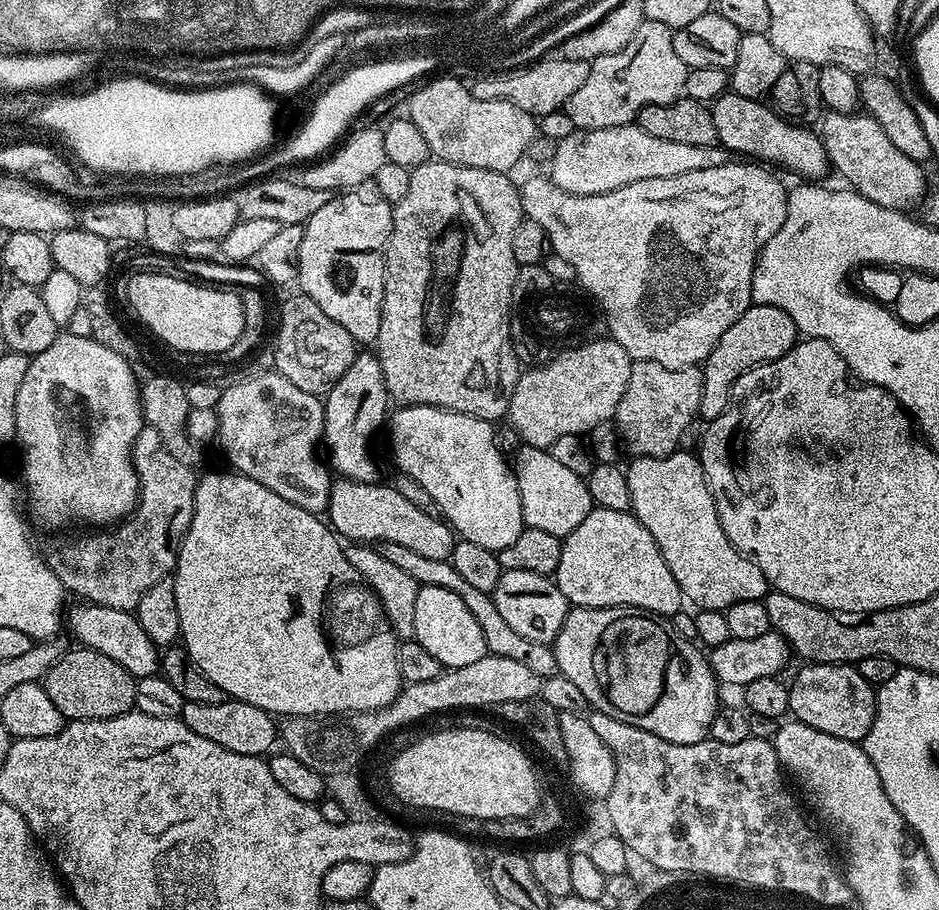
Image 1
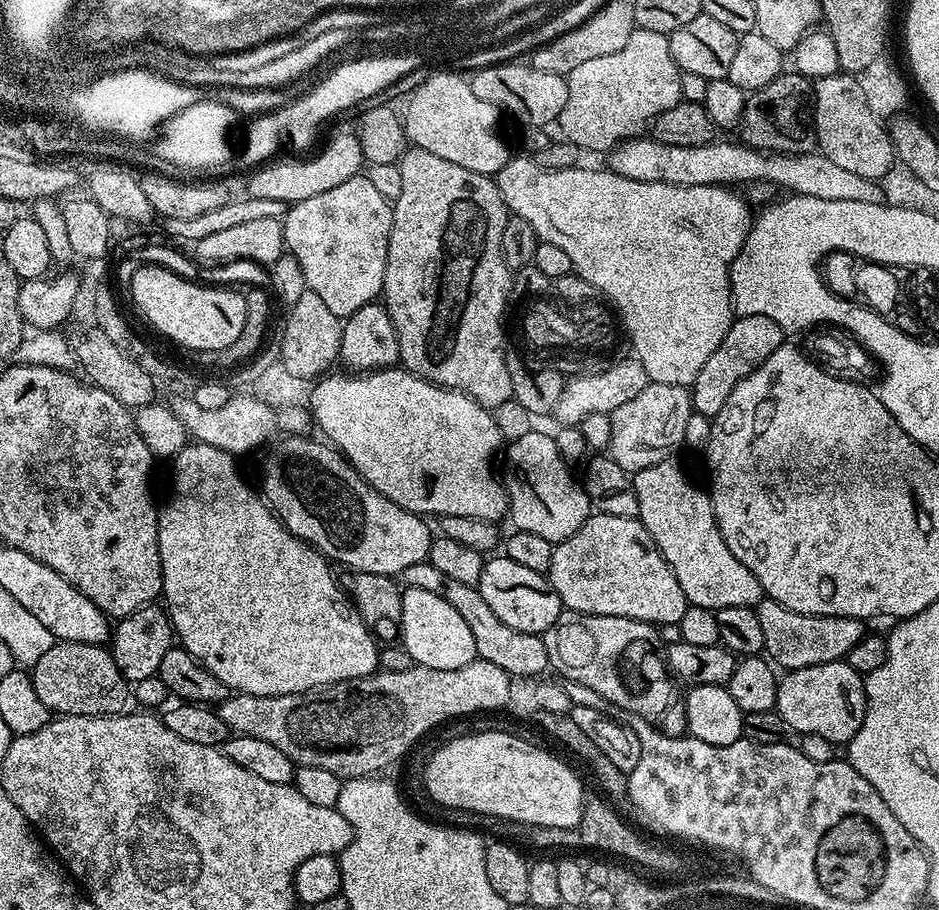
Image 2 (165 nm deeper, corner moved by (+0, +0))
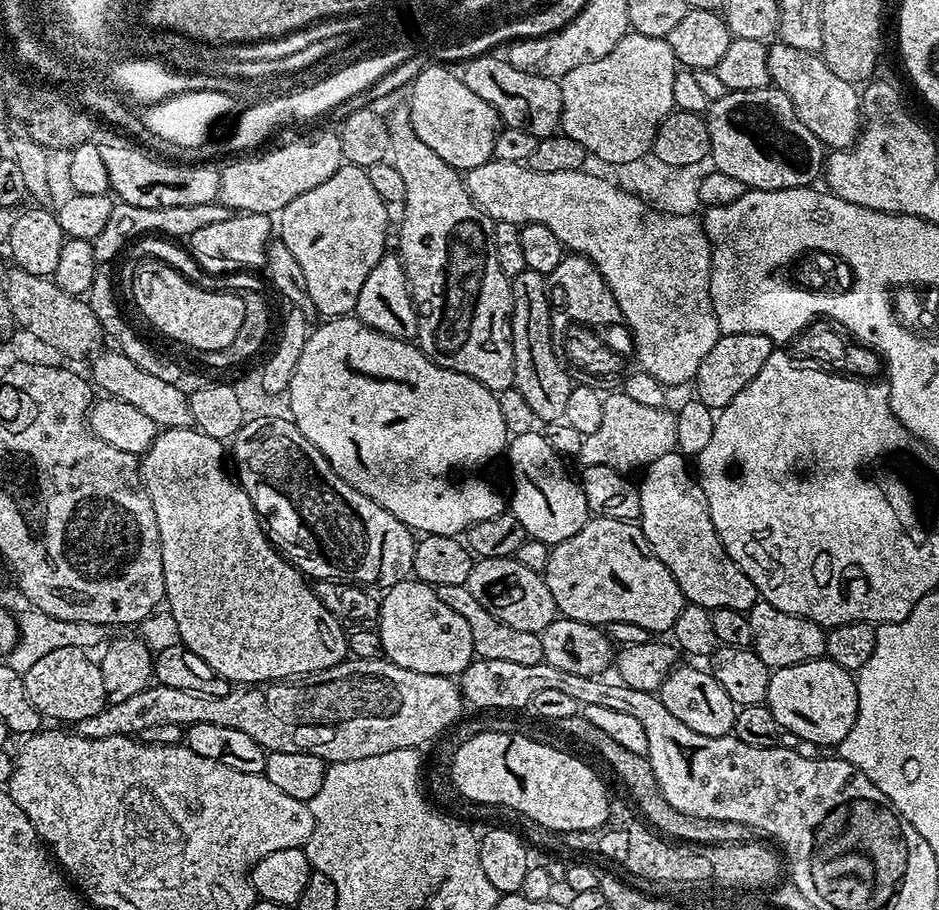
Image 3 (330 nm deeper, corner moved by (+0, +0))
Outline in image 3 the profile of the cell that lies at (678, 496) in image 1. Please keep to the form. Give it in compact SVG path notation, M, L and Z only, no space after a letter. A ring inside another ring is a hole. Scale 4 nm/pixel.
M673 450L662 454L643 473L644 481L639 481L640 501L642 510L640 511L639 526L644 532L644 536L650 542L652 552L670 570L670 574L678 582L680 592L685 601L690 604L697 604L706 609L729 608L739 612L747 612L758 602L758 593L754 582L745 572L735 564L726 554L726 550L720 541L718 530L714 530L714 522L710 518L710 506L706 502L706 494L702 490L699 479L687 472L689 461L681 456L679 452Z

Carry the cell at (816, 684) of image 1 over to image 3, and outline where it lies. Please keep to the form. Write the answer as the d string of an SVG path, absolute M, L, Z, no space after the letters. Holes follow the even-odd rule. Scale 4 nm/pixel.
M827 658L777 668L770 678L766 703L785 733L793 732L808 744L838 746L850 734L858 714L856 676Z

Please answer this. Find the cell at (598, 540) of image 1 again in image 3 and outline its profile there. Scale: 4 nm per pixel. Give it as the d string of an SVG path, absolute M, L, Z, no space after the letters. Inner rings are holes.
M592 516L584 523L582 530L574 534L574 538L553 544L551 549L550 562L542 575L561 617L597 626L633 624L636 628L645 628L648 634L656 634L652 632L667 633L685 606L678 582L652 552L639 523Z

